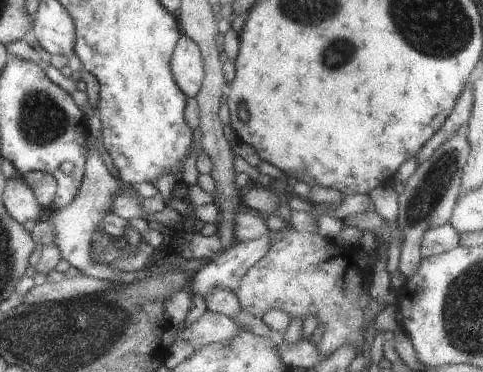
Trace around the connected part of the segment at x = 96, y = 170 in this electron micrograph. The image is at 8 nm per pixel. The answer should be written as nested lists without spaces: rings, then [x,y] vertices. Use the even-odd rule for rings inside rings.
[[[87,143],[86,148],[83,177],[74,198],[61,209],[52,210],[48,207],[43,214],[52,223],[54,242],[62,260],[66,260],[70,266],[80,270],[80,274],[95,279],[111,280],[113,276],[122,276],[122,272],[111,269],[108,265],[95,263],[89,257],[89,250],[94,232],[98,229],[98,222],[110,210],[113,197],[120,188],[120,182],[113,178],[106,169],[102,162],[102,154],[94,151],[93,147]],[[51,211],[53,211],[52,214],[47,213]]]

